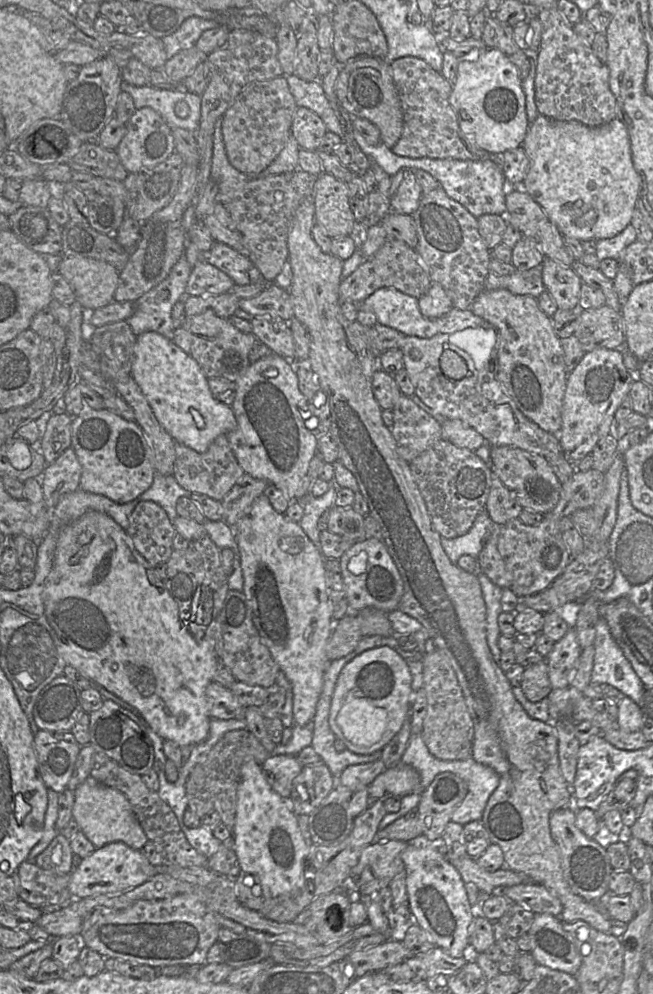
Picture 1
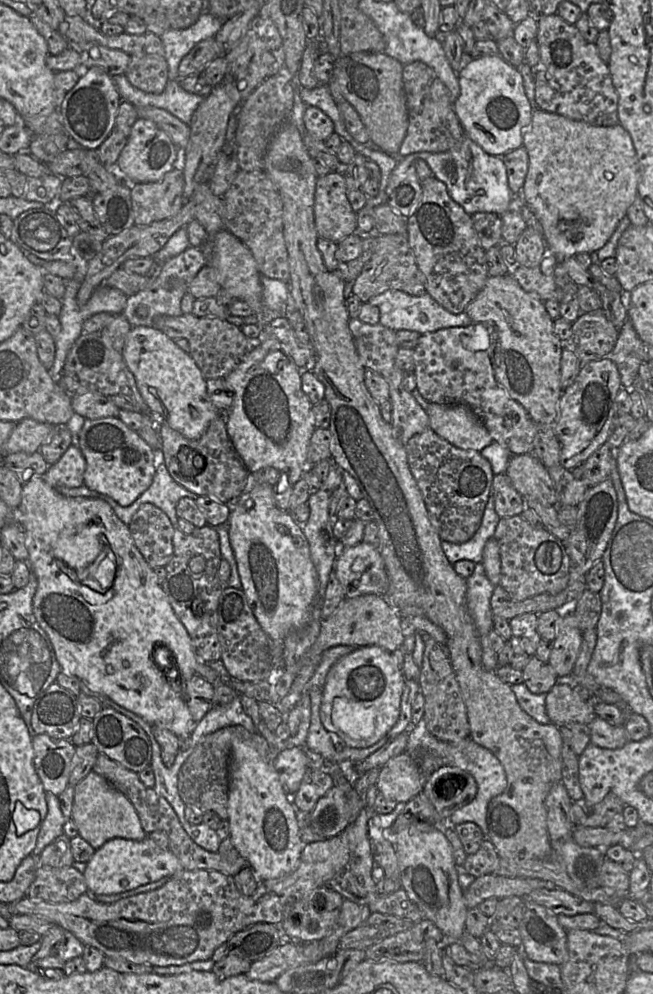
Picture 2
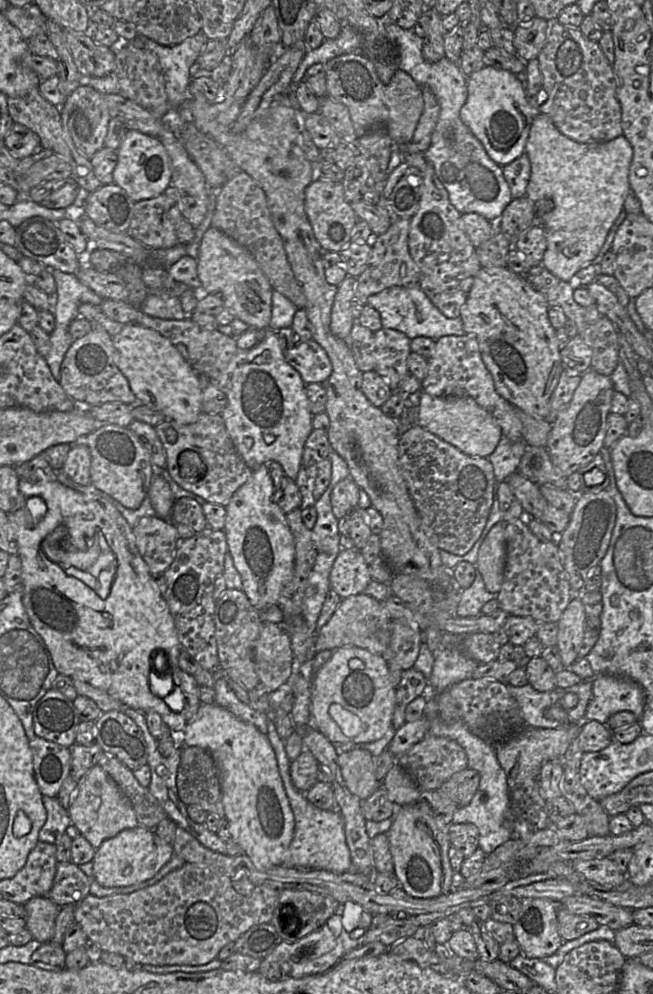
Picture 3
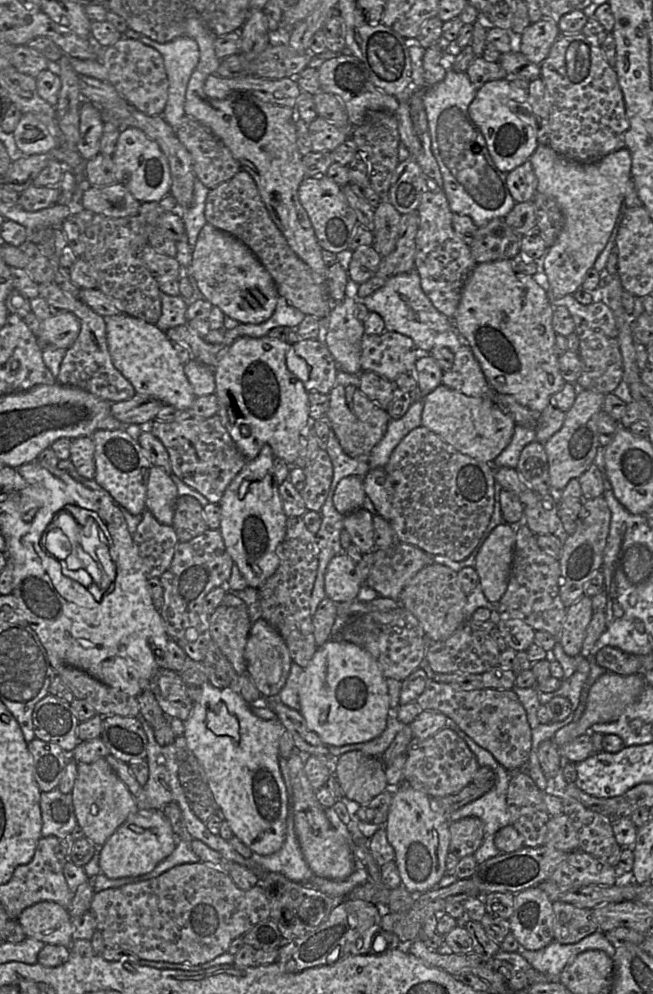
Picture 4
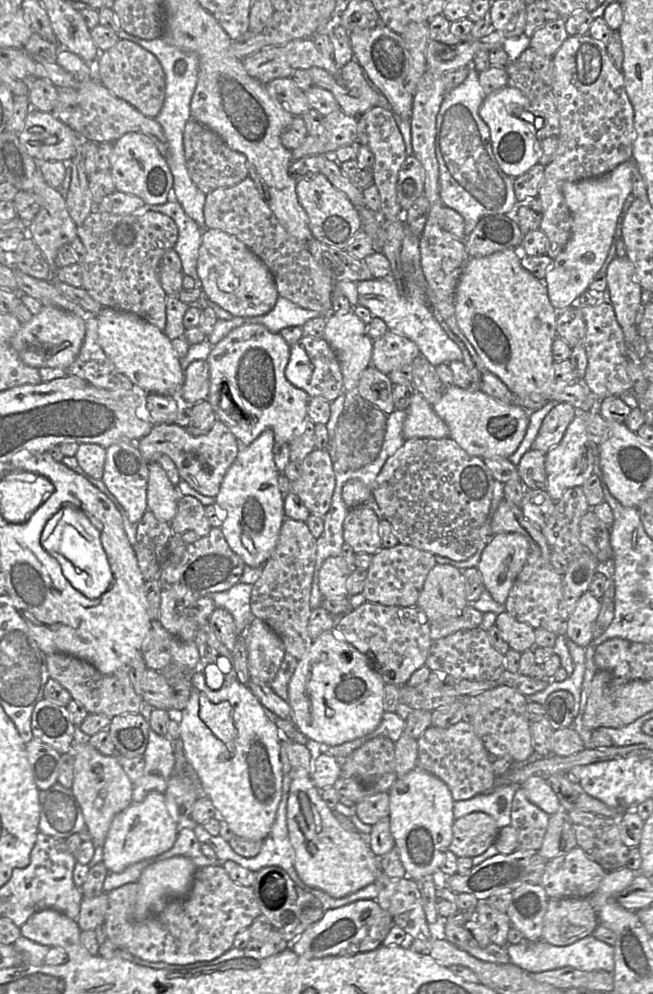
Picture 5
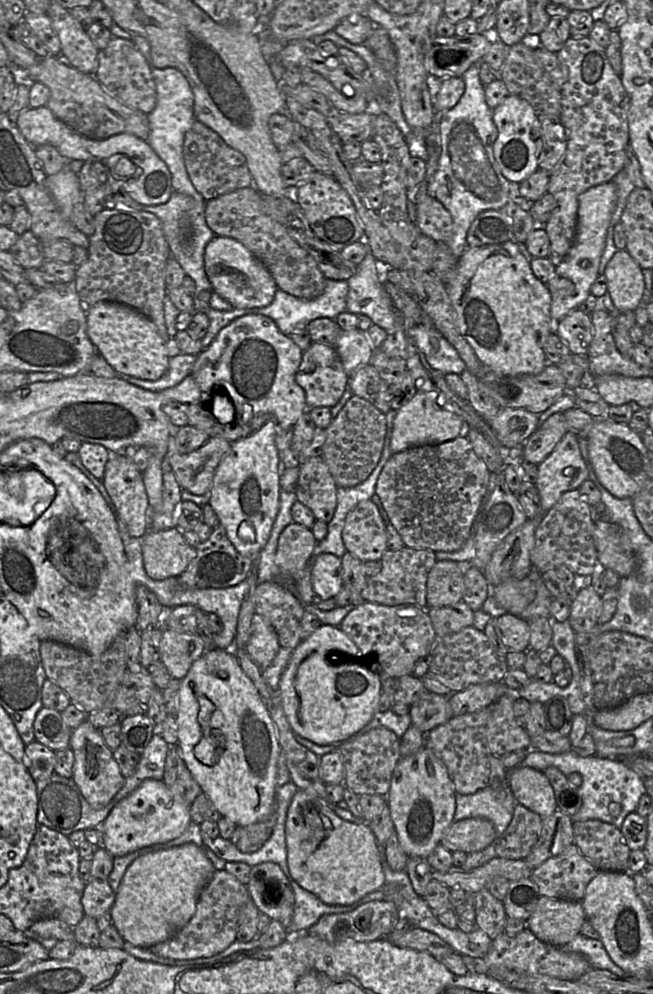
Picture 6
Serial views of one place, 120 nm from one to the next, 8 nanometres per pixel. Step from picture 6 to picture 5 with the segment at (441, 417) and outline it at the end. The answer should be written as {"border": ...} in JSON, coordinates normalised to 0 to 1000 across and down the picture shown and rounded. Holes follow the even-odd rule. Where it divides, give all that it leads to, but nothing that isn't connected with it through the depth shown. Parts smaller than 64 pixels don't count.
{"border":[[[640,394],[622,411],[623,420],[617,427],[619,442],[688,440],[683,426],[665,414],[662,407]]]}

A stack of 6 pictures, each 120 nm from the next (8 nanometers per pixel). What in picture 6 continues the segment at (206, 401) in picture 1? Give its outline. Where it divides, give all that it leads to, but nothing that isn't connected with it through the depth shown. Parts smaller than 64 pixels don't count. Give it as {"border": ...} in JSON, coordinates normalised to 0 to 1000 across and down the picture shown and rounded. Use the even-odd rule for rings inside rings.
{"border":[[[150,303],[132,309],[133,336],[164,365],[181,375],[237,383],[257,372],[253,342],[239,327],[207,311],[178,304]]]}

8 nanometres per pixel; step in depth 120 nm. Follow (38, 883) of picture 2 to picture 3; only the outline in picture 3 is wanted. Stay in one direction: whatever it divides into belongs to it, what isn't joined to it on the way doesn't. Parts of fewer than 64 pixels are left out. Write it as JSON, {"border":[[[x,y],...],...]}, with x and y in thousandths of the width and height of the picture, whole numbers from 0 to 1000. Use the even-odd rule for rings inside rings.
{"border":[[[89,867],[81,891],[72,901],[90,911],[118,910],[138,899],[139,883],[119,870]]]}

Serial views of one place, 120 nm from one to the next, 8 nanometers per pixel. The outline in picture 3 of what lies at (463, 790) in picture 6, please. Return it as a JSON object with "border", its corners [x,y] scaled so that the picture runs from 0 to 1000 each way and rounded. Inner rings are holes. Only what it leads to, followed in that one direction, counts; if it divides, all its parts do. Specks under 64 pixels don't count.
{"border":[[[654,736],[643,746],[609,762],[609,769],[645,796],[669,795],[694,779],[715,773],[715,760],[697,744],[665,740]]]}

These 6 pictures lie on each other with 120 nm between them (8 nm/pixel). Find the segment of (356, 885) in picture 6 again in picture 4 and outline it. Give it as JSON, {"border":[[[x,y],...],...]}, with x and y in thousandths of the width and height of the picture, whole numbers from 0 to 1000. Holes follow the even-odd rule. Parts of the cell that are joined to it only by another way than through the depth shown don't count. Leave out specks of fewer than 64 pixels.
{"border":[[[449,755],[441,763],[441,773],[449,795],[450,833],[461,857],[484,881],[528,885],[544,876],[541,858],[527,842],[507,830],[496,818],[496,812],[484,804],[484,796],[478,794],[466,777],[466,768],[466,760]]]}

